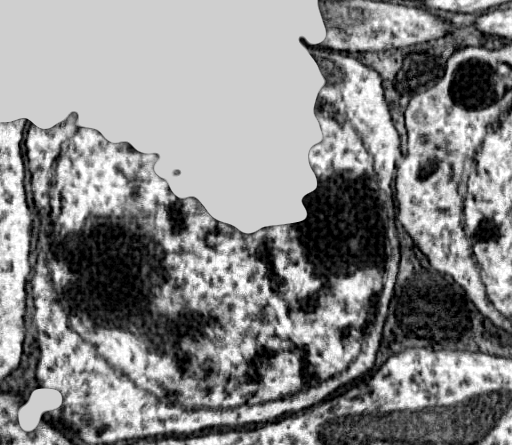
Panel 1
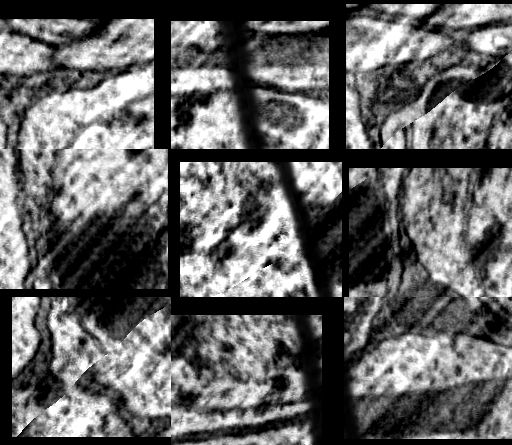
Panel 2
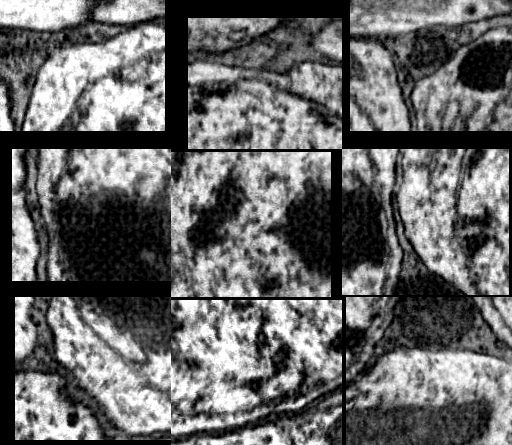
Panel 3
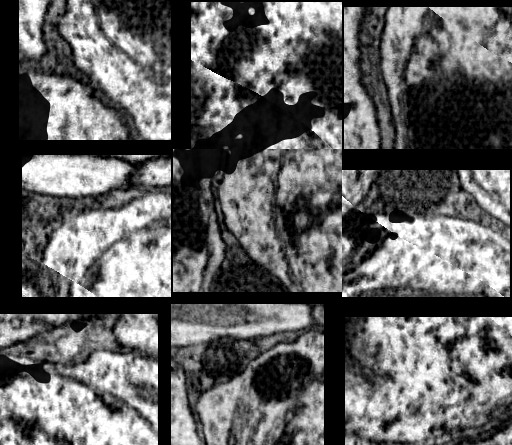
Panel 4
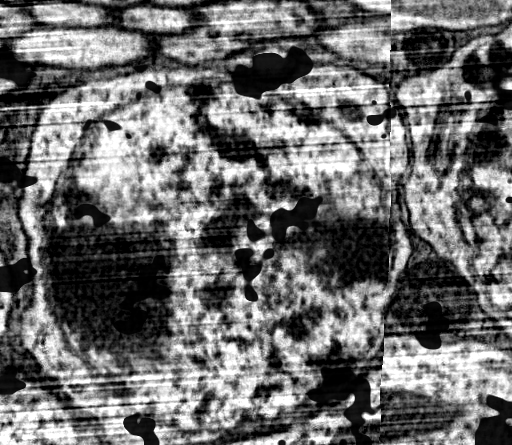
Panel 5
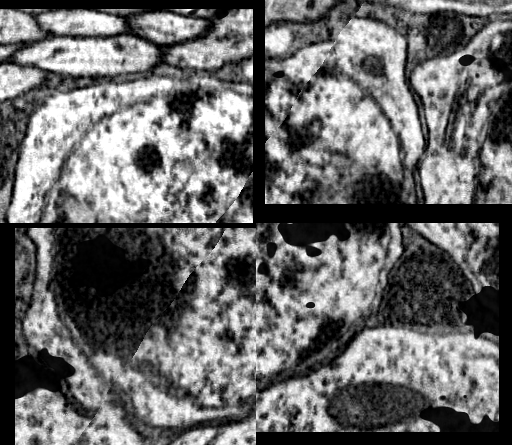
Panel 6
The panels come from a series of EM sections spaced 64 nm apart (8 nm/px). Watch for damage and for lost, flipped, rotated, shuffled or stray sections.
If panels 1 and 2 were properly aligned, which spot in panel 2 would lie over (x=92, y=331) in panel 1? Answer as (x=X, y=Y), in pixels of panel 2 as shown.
(x=105, y=332)

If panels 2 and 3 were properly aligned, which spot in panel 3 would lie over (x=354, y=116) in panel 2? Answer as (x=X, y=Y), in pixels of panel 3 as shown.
(x=388, y=79)

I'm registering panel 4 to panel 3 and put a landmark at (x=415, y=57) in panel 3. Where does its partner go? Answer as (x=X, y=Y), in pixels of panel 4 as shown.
(x=204, y=369)

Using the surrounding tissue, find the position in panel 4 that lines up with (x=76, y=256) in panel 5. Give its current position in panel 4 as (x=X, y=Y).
(x=436, y=107)

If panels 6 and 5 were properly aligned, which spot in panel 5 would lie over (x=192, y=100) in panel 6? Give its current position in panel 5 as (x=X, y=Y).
(x=203, y=94)

